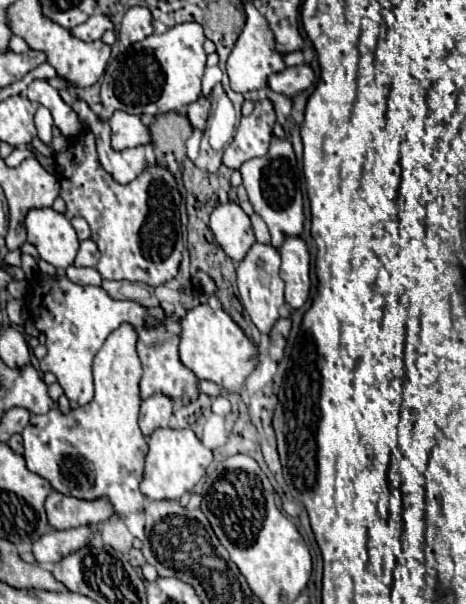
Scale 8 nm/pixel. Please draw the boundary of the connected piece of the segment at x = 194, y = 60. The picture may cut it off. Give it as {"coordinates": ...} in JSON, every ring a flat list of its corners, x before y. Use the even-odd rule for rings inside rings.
{"coordinates":[[187,22,169,28,165,34,151,34,119,54,117,60,107,66,101,82,103,110,99,120,109,120,115,110,137,116,181,112,183,106,201,96,201,78,207,58,203,42,203,28,197,22]]}

